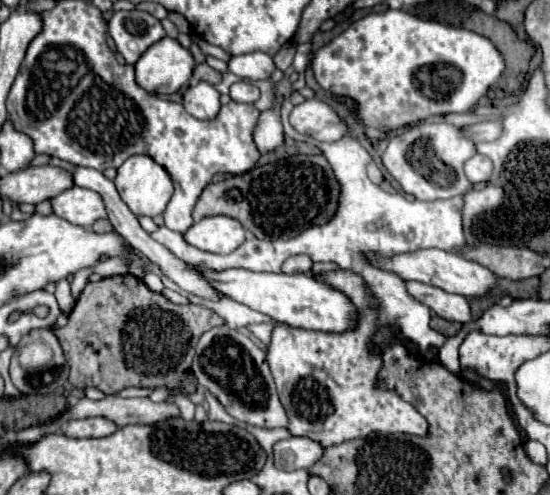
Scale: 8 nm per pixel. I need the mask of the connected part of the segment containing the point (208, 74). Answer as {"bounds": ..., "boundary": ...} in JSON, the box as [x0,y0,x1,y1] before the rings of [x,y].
{"bounds":[192,63,222,85],"boundary":[[[202,63],[202,65],[196,65],[194,75],[192,75],[192,81],[194,81],[194,83],[198,83],[198,81],[206,81],[206,83],[216,85],[216,83],[222,81],[222,73],[214,71],[208,63]]]}

